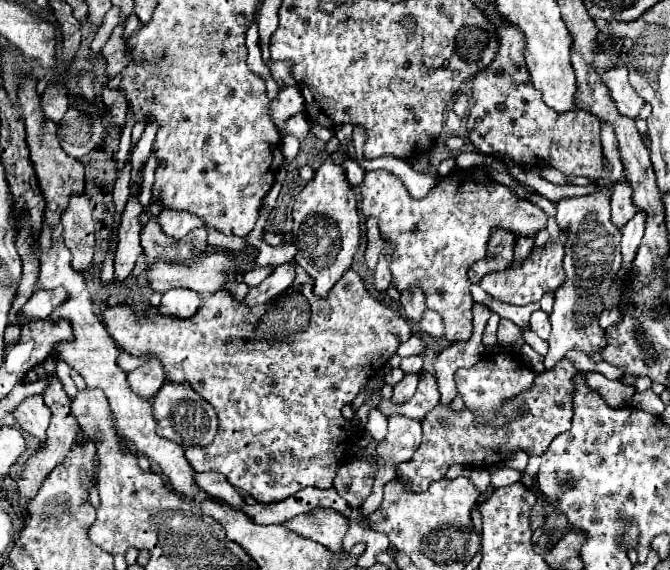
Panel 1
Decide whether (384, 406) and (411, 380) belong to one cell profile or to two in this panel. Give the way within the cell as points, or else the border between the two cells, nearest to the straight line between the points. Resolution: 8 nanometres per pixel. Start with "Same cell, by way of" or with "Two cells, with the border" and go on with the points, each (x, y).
Two cells, with the border (391, 399), (393, 401), (393, 404), (404, 404), (406, 401), (409, 401), (412, 398), (412, 395), (414, 395), (414, 393), (416, 392), (420, 374)

